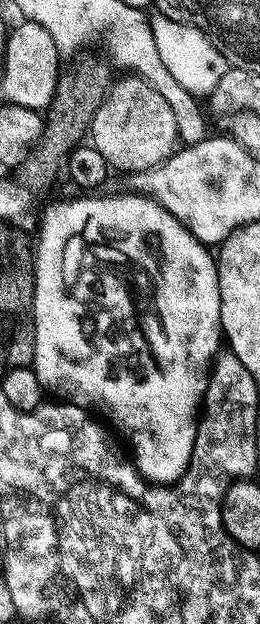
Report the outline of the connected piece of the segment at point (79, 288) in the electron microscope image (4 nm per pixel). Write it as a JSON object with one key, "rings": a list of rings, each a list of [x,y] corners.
{"rings":[[[126,192],[127,194],[103,194],[100,198],[71,198],[68,202],[55,202],[43,214],[43,223],[39,226],[39,242],[37,238],[37,249],[34,251],[35,270],[33,273],[33,283],[35,282],[35,292],[33,292],[34,309],[33,321],[35,320],[35,350],[33,349],[33,369],[35,374],[41,380],[41,384],[48,391],[56,390],[60,399],[66,400],[73,406],[82,406],[90,408],[92,411],[100,410],[106,421],[112,427],[116,426],[121,433],[127,437],[126,445],[131,445],[130,453],[133,455],[133,461],[136,469],[140,475],[148,483],[151,484],[175,484],[175,481],[182,476],[187,470],[187,465],[192,465],[194,456],[194,438],[197,428],[199,427],[199,418],[201,415],[201,407],[203,404],[203,394],[207,392],[207,380],[211,376],[213,363],[220,353],[221,347],[221,288],[219,287],[219,267],[217,265],[217,258],[214,253],[211,254],[206,245],[197,240],[197,236],[193,236],[187,231],[187,227],[182,226],[174,216],[165,209],[160,203],[156,202],[154,198],[148,196],[143,192]]]}

